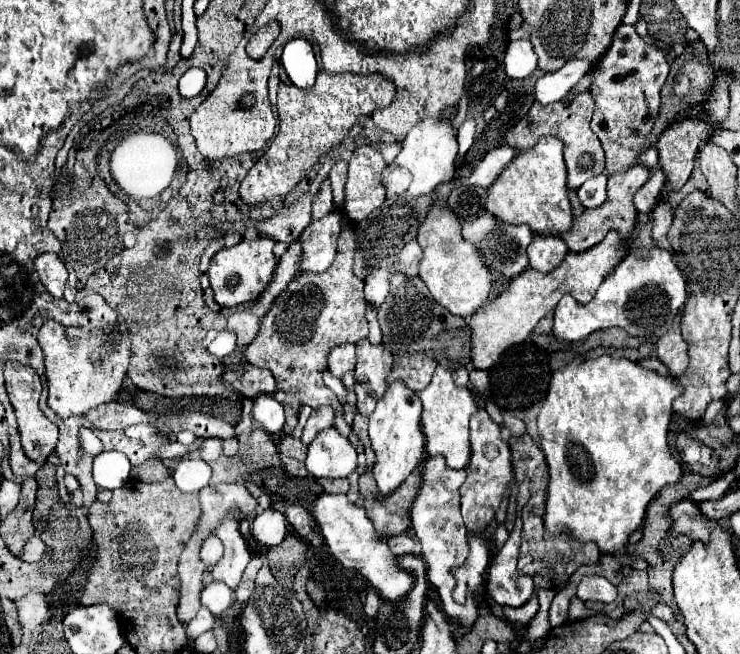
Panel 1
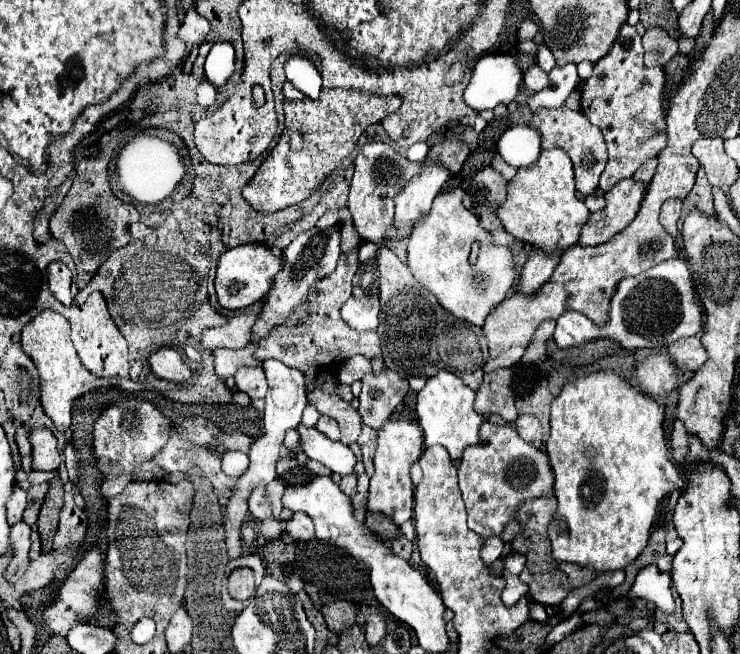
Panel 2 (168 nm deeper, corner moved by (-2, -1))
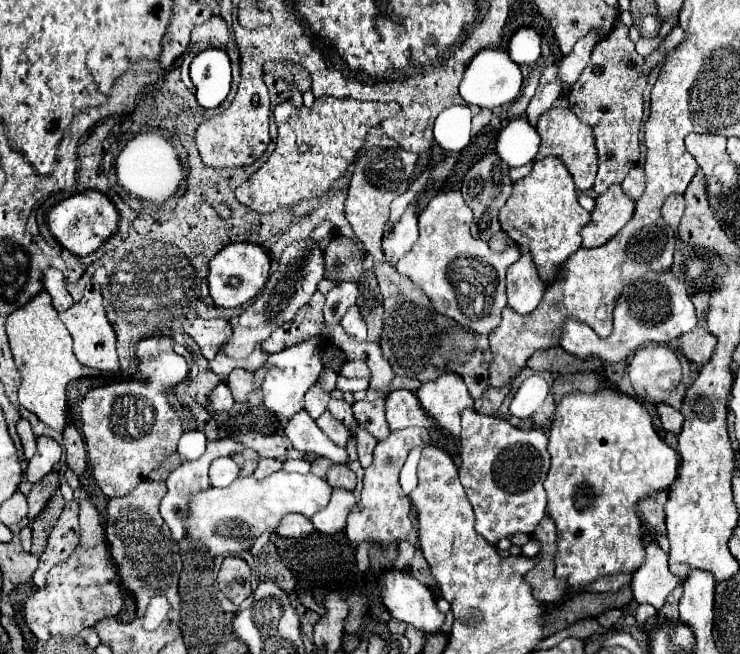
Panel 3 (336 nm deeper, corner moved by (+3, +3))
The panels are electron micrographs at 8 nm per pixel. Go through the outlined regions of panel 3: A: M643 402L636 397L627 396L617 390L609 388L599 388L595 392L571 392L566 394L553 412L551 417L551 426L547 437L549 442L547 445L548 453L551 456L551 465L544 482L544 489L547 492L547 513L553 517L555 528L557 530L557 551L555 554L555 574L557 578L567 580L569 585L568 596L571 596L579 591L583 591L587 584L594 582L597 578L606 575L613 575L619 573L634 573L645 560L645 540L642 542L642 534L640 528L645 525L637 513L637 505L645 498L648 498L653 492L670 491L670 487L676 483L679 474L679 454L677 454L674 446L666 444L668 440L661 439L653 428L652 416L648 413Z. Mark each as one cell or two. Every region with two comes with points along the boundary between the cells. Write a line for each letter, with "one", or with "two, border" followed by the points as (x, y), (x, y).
A: one

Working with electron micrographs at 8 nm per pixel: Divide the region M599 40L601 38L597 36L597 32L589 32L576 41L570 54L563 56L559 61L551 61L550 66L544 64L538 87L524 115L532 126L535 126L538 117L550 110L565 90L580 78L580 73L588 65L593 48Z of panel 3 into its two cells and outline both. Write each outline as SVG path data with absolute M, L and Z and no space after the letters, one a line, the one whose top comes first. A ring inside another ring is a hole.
M589 32L588 35L576 41L574 49L572 49L570 54L556 61L560 79L565 83L566 89L574 85L578 78L580 78L580 73L583 72L586 65L588 65L593 48L596 47L596 43L599 40L601 40L601 38L597 36L597 32Z
M551 61L552 64L544 64L542 75L536 87L535 94L526 107L524 117L528 122L535 126L538 117L543 112L550 110L554 102L564 94L566 87L565 83L560 79L559 68L556 61Z

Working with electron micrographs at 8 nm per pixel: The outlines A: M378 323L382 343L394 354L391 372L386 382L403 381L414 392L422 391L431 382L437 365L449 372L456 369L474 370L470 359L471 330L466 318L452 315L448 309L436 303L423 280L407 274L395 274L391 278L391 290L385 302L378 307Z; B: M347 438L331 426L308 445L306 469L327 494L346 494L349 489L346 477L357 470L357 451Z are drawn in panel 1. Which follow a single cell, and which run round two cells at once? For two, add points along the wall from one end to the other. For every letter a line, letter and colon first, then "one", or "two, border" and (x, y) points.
A: two, border (394, 354), (423, 351), (438, 364)
B: two, border (345, 478), (319, 477), (316, 479)

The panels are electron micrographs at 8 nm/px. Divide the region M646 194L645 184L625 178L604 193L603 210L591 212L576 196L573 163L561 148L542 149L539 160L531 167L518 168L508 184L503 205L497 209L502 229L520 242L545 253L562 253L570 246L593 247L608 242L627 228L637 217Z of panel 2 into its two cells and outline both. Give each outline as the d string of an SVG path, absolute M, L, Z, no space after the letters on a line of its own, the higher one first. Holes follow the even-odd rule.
M561 148L542 149L539 160L531 167L518 168L508 184L508 193L503 205L497 209L502 229L520 242L530 244L545 253L562 253L570 246L578 244L579 235L592 212L576 196L576 182L573 163Z
M625 178L604 193L603 210L593 212L579 235L578 246L593 247L608 242L637 217L646 194L645 184Z

